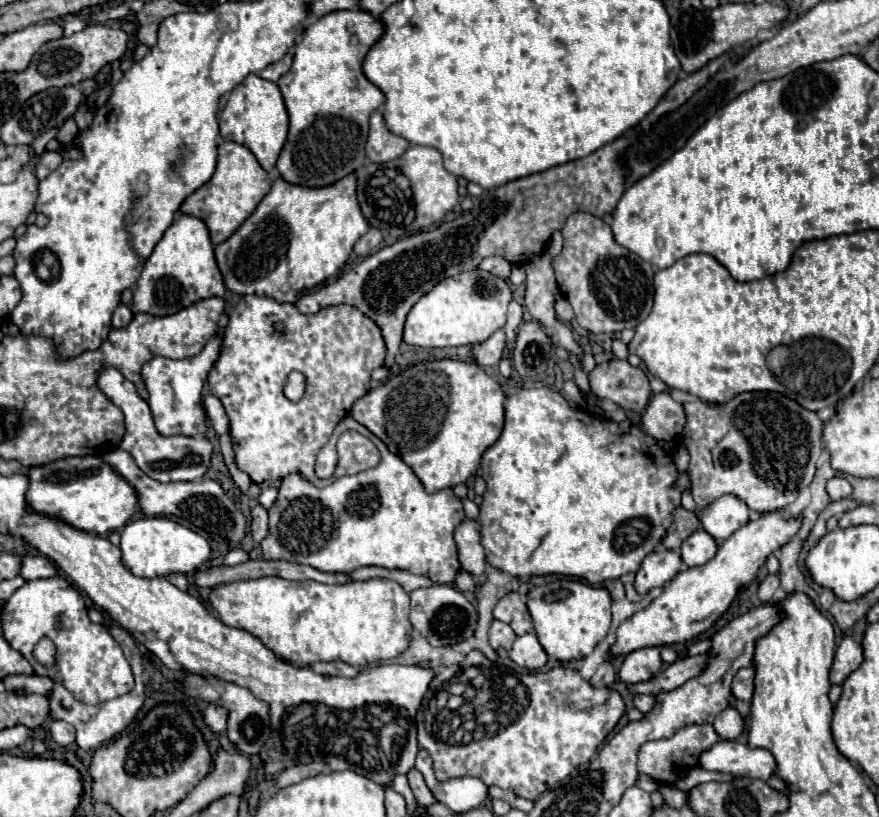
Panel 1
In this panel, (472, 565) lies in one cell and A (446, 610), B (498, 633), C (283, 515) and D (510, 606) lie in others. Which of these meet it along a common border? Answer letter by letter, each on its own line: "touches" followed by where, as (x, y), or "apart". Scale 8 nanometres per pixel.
A: apart
B: apart
C: touches (455, 542)
D: apart

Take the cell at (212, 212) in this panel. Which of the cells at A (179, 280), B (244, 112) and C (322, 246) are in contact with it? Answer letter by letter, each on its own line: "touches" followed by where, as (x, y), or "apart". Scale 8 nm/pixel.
A: touches (203, 222)
B: touches (251, 152)
C: touches (249, 215)

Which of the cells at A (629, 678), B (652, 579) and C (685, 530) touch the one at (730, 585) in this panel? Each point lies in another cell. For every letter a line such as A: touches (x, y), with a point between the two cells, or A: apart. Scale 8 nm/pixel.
A: touches (641, 648)
B: touches (669, 581)
C: apart

